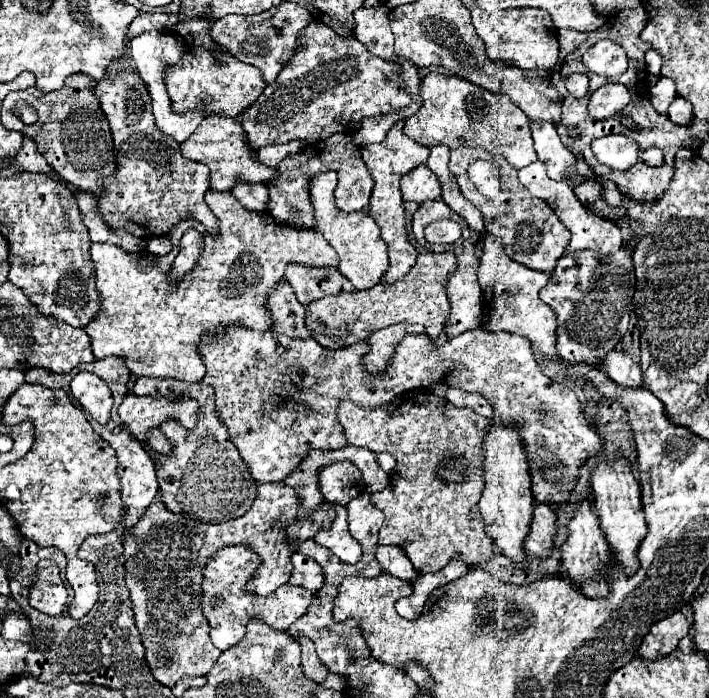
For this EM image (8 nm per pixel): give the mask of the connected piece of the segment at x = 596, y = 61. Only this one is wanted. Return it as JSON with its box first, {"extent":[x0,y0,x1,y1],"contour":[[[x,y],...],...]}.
{"extent":[583,41,627,79],"contour":[[[603,41],[585,53],[583,65],[591,73],[615,79],[615,77],[623,75],[627,69],[627,55],[619,43],[605,43]]]}

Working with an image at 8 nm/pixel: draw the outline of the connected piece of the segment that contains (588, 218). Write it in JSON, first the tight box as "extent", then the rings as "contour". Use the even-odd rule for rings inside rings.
{"extent":[519,161,623,259],"contour":[[[535,161],[535,163],[527,165],[527,167],[523,167],[523,169],[519,171],[519,181],[521,181],[535,197],[547,201],[547,203],[553,207],[553,211],[557,213],[557,217],[569,227],[569,231],[571,231],[571,243],[569,243],[569,247],[567,247],[567,255],[573,255],[573,253],[591,249],[591,251],[599,253],[599,259],[603,259],[603,257],[613,255],[615,251],[621,249],[623,239],[621,239],[619,227],[617,227],[615,223],[611,223],[609,219],[597,217],[597,215],[593,215],[591,211],[587,211],[587,209],[575,199],[573,191],[571,191],[569,187],[565,187],[563,181],[553,181],[553,179],[549,179],[549,175],[545,173],[543,163]]]}

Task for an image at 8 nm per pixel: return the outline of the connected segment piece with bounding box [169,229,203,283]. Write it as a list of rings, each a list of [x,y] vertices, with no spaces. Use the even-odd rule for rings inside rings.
[[[189,229],[183,237],[181,237],[181,245],[179,245],[179,255],[175,257],[171,269],[169,269],[169,279],[173,283],[179,283],[183,279],[183,275],[189,275],[189,271],[193,271],[193,267],[197,265],[197,259],[203,253],[203,235],[195,229]]]

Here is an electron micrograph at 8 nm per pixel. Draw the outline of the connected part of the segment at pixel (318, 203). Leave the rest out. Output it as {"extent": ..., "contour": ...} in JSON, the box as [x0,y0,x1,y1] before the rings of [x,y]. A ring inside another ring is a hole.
{"extent":[309,173,389,289],"contour":[[[319,173],[311,177],[309,195],[311,195],[311,205],[315,209],[315,231],[319,231],[327,239],[327,243],[337,251],[339,271],[351,281],[351,285],[355,289],[369,289],[377,285],[387,273],[389,267],[387,245],[381,239],[377,223],[371,219],[367,211],[343,213],[335,207],[335,199],[333,199],[335,183],[337,183],[335,173]]]}

